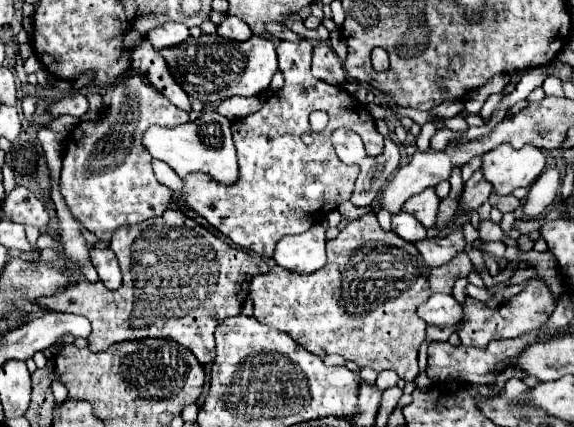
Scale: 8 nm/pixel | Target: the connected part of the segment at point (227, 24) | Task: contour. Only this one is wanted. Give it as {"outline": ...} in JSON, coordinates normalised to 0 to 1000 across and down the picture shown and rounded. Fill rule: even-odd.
{"outline":[[[394,37],[394,47],[380,61],[380,84],[387,89],[401,89],[401,94],[429,94],[439,84],[436,66],[415,47],[411,37]]]}

